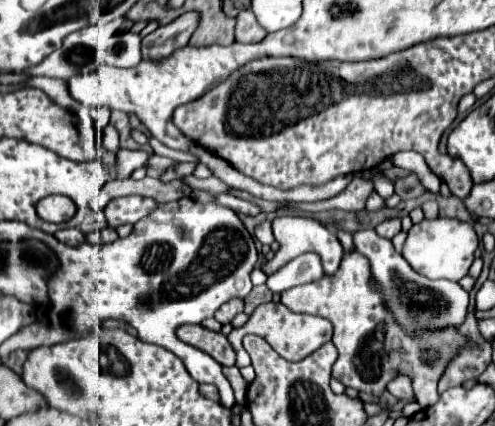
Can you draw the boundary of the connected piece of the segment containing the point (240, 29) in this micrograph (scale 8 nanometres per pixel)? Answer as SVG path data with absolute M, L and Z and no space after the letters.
M240 11L236 17L236 41L238 43L260 43L268 33L258 25L252 11Z

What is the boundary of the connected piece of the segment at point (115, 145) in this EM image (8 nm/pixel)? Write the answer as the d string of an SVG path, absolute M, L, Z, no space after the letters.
M108 124L105 128L103 128L99 135L102 139L103 147L109 151L116 153L120 148L120 138L119 133L116 128Z

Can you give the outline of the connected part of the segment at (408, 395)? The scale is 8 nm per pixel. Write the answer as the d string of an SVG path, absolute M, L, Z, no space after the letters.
M398 375L398 377L390 383L388 391L390 391L394 397L398 397L398 399L406 399L406 401L412 401L412 399L414 399L414 391L412 391L412 385L410 385L410 381L406 379L406 375Z

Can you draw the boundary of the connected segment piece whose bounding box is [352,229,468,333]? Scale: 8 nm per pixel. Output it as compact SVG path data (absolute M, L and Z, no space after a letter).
M362 229L352 235L354 247L358 253L368 257L372 265L372 277L382 287L388 309L396 315L402 327L408 333L416 333L420 329L440 329L446 325L462 325L468 309L468 293L454 281L448 279L428 279L416 273L404 259L398 255L388 239L382 239L372 229Z

